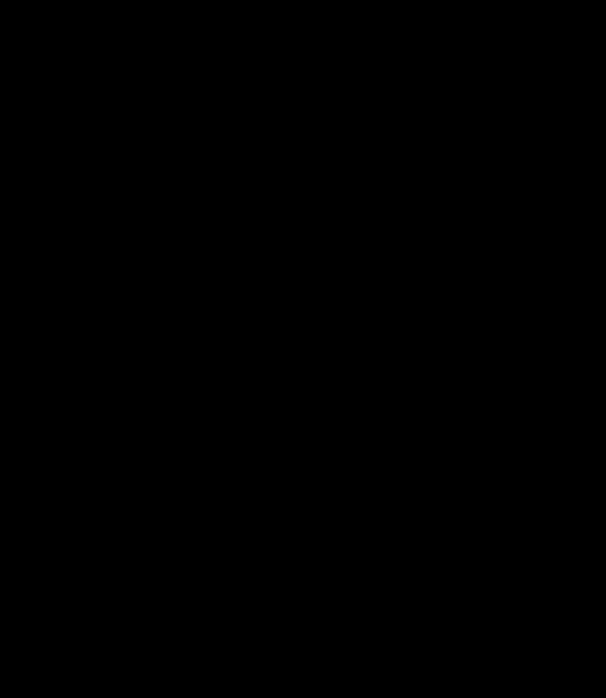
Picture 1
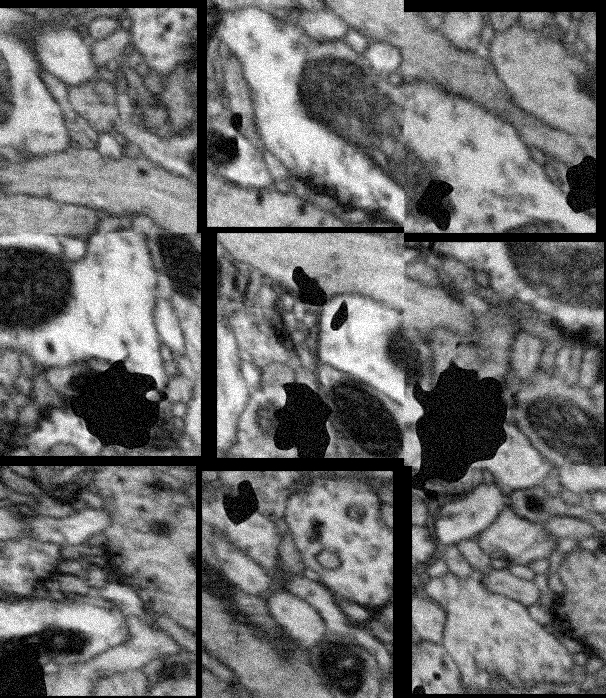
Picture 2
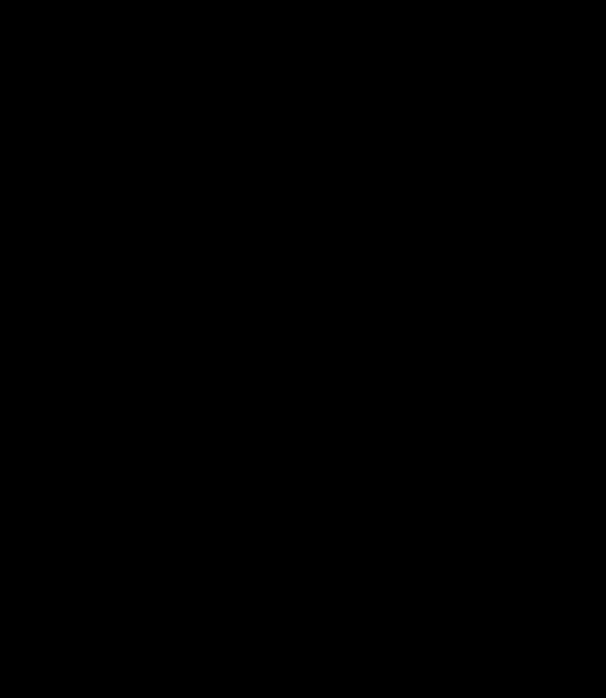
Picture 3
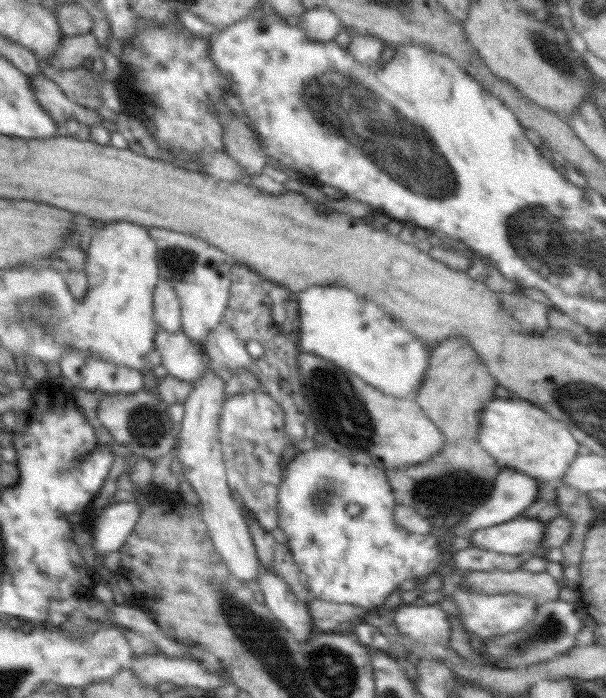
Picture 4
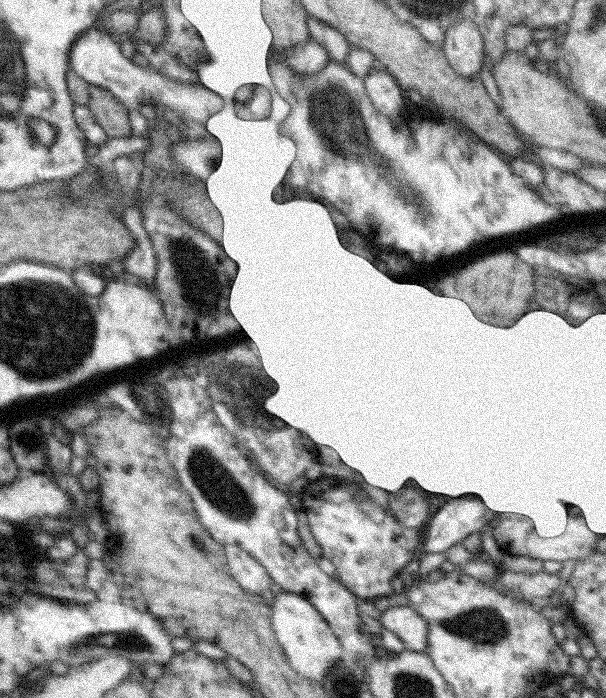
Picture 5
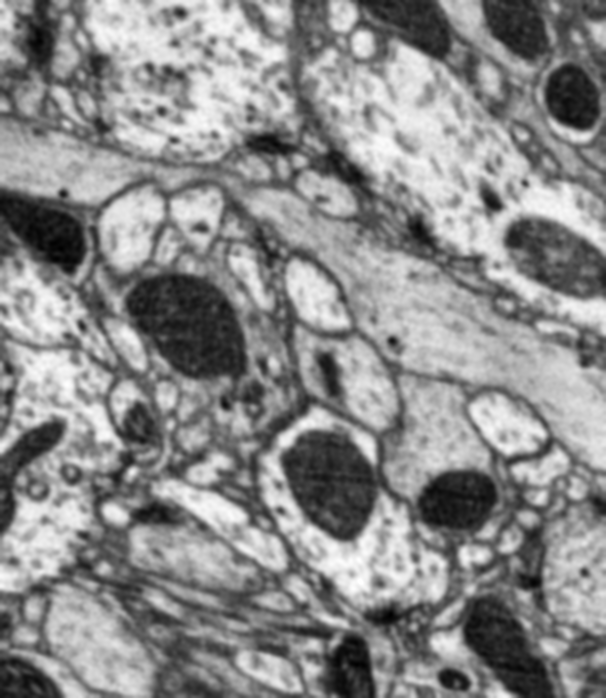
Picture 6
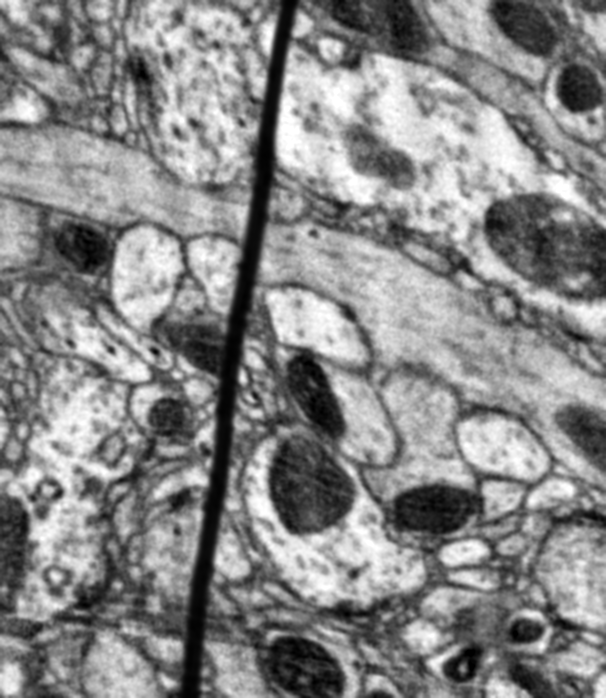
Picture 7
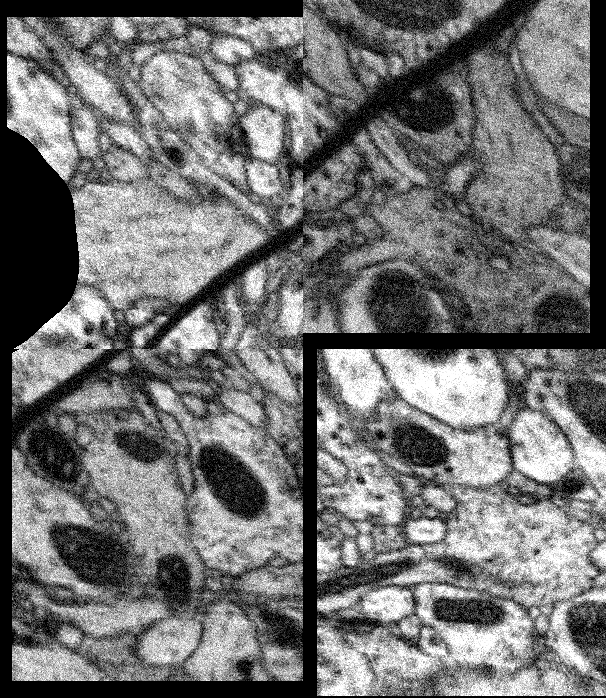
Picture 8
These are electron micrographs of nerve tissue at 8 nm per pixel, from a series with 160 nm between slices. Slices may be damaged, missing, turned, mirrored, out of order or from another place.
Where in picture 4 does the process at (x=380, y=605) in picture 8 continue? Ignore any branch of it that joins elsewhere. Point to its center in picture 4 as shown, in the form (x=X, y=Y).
(x=426, y=624)

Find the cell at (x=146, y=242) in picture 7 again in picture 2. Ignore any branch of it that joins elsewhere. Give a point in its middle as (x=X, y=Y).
(x=18, y=282)

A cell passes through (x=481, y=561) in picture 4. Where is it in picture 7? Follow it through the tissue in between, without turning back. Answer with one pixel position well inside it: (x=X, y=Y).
(x=490, y=580)

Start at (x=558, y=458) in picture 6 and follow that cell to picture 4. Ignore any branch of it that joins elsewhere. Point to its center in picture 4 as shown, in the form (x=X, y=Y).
(x=516, y=491)

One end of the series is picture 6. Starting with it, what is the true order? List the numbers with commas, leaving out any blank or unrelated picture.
6, 7, 4, 2, 5, 8

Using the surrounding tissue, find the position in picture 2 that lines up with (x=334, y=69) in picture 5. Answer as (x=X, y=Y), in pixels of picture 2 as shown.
(x=335, y=47)

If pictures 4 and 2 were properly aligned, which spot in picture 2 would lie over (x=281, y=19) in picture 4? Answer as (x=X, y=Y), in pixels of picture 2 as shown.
(x=293, y=5)

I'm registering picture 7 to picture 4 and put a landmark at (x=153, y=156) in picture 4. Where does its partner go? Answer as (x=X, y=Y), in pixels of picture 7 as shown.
(x=177, y=158)

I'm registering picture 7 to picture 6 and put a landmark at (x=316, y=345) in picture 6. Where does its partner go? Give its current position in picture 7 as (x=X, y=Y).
(x=295, y=354)

